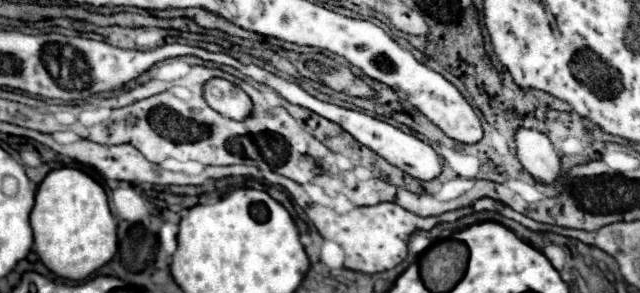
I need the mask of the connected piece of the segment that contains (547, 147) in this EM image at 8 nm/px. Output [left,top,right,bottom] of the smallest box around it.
[516,128,560,184]

